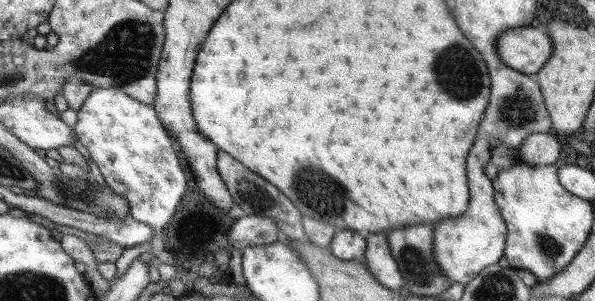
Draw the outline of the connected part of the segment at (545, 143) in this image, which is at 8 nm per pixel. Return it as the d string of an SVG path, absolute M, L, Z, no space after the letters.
M554 132L529 134L519 148L519 158L529 166L555 165L565 150L564 145Z

